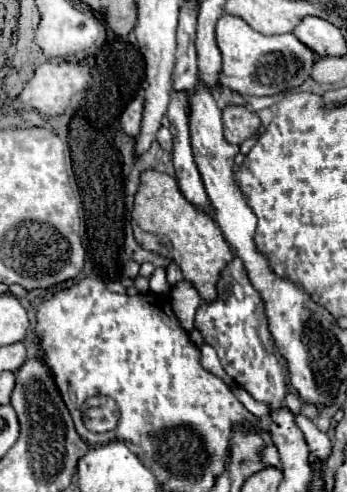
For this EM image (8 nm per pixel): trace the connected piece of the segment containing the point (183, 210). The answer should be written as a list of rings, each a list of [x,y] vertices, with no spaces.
[[[155,170],[141,174],[131,226],[139,244],[147,246],[147,250],[169,256],[179,264],[183,278],[195,284],[205,302],[213,302],[217,298],[217,280],[223,268],[233,260],[233,252],[211,214],[185,198],[173,176]]]

